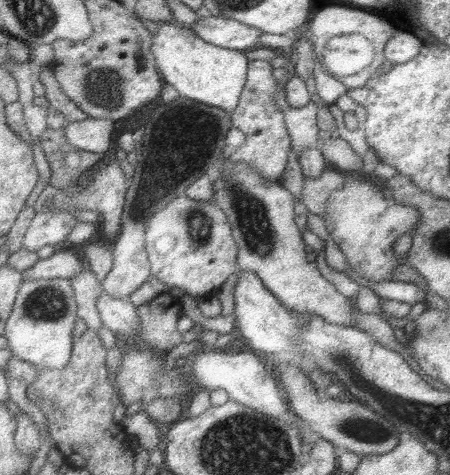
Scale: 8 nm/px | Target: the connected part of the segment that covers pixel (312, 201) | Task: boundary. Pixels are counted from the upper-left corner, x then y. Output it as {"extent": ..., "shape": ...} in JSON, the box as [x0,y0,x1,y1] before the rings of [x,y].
{"extent":[300,171,346,219],"shape":[[[324,171],[322,177],[318,177],[318,179],[304,177],[304,187],[300,191],[304,207],[322,219],[332,191],[342,189],[344,181],[346,181],[344,173],[334,173],[334,171]]]}

